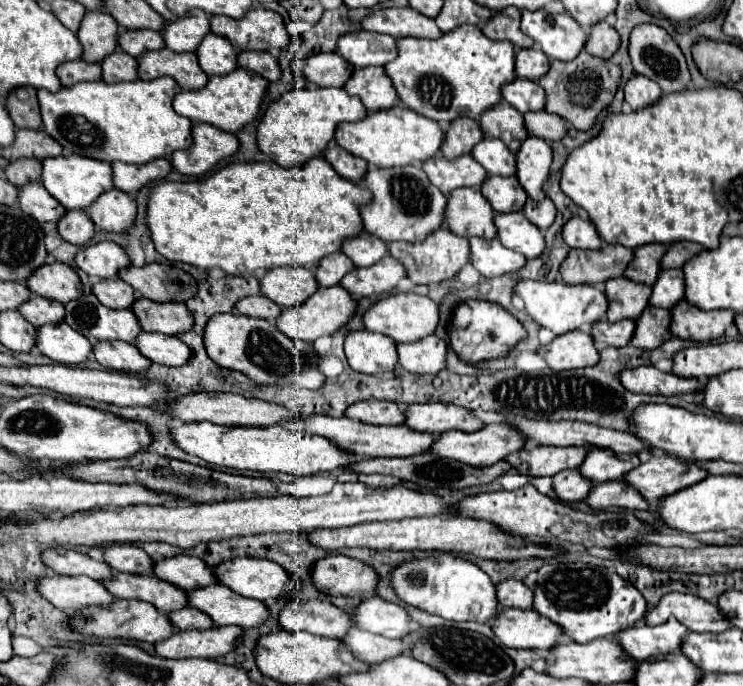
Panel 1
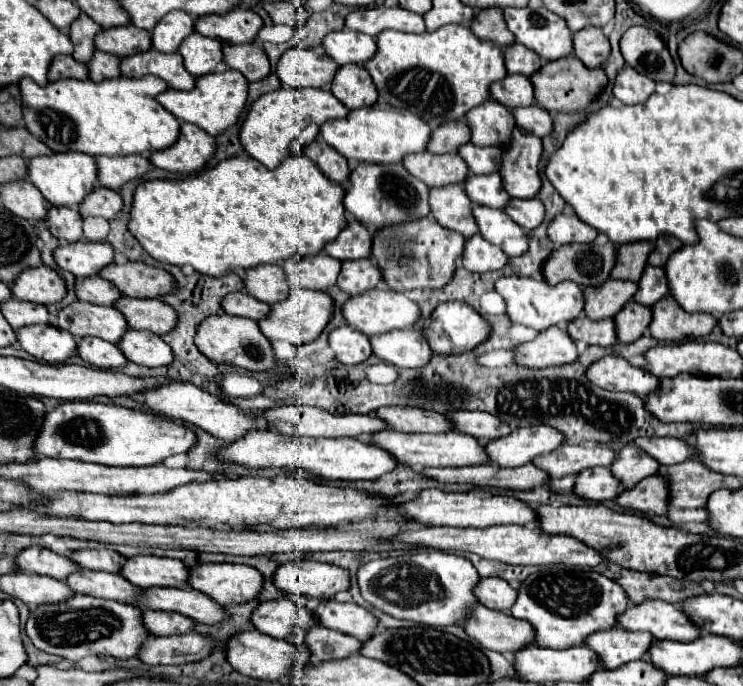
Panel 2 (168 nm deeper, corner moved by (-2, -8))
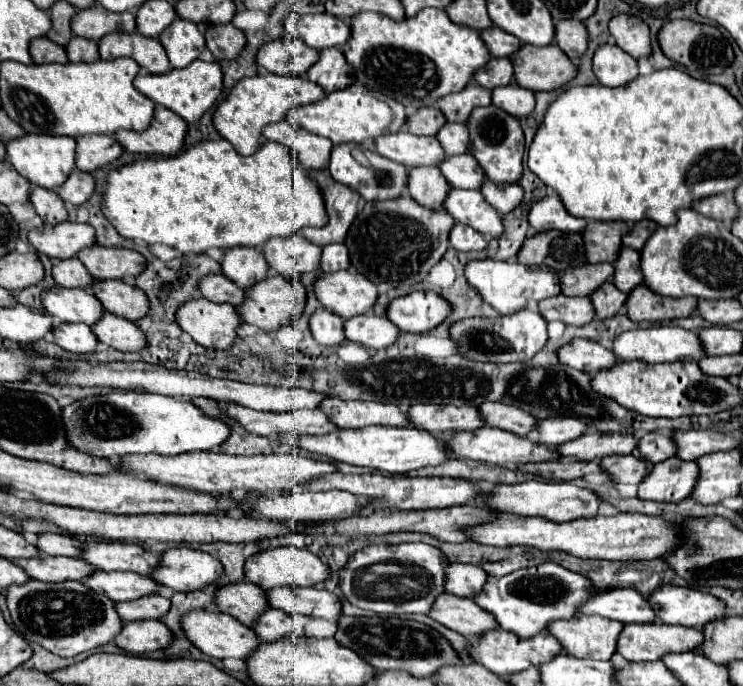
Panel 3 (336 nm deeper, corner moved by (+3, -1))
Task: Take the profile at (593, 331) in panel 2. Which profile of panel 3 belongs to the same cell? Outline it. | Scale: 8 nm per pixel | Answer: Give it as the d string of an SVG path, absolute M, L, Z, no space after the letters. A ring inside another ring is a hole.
M552 297L538 305L538 311L546 321L562 321L566 325L588 325L594 321L594 305L588 297Z

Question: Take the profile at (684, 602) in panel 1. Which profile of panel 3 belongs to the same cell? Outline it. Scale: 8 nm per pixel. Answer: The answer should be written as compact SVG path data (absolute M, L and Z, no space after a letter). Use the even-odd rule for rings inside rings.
M634 587L610 589L598 593L594 601L582 607L584 615L600 615L622 623L654 623L658 617L648 599Z

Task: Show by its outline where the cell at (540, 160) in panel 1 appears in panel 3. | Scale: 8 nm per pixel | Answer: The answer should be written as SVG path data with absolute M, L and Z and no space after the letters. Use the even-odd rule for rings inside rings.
M496 105L474 109L468 123L470 131L470 153L482 165L486 177L494 183L518 183L522 177L522 155L524 155L524 133L520 123Z

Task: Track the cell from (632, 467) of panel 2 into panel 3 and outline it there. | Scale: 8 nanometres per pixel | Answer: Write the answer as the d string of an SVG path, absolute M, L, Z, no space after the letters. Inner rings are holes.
M646 433L644 437L638 439L636 455L638 455L638 459L648 461L650 465L656 465L656 463L666 461L674 455L674 443L670 441L668 435Z

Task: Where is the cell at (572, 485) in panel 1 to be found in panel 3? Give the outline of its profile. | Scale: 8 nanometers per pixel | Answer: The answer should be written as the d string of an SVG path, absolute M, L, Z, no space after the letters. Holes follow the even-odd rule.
M612 455L600 459L600 467L610 475L612 483L640 483L650 465L642 465L634 455Z

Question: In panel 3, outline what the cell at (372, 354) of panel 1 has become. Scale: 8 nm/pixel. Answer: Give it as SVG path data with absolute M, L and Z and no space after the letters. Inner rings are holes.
M318 309L310 317L310 331L314 339L324 347L338 347L346 341L342 317L330 313L328 309Z

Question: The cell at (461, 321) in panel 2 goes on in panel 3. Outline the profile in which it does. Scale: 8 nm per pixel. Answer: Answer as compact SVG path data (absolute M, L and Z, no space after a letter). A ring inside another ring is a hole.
M412 291L410 295L406 297L398 297L390 303L388 307L388 319L398 325L400 331L404 333L426 333L426 331L432 331L436 325L440 325L444 319L448 319L452 313L452 307L450 303L440 297L438 293L434 291Z

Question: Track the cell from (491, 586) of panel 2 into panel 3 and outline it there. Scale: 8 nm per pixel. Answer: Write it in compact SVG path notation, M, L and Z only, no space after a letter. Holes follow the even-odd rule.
M452 563L446 569L446 591L458 597L474 597L486 581L488 575L478 565Z

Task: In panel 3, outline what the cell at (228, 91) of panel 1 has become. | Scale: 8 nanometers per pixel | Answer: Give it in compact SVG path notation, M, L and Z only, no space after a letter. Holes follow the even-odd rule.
M194 61L184 69L172 69L166 75L138 75L134 79L134 87L144 93L148 99L152 99L154 103L174 111L176 115L180 115L186 123L198 123L202 119L202 115L218 101L218 97L222 95L222 81L224 81L224 73L222 67L212 61Z

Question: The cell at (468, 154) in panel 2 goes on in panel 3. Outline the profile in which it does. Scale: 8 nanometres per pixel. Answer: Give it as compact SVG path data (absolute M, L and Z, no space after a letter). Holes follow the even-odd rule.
M446 123L446 127L442 127L442 131L436 135L436 139L442 143L442 147L448 155L462 155L462 153L470 151L470 133L468 133L466 125Z

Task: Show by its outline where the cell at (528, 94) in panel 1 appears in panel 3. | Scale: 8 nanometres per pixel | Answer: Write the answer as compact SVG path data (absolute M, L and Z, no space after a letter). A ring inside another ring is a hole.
M490 59L490 65L484 65L474 73L474 79L478 85L486 89L496 89L496 87L506 87L514 81L514 69L510 59Z

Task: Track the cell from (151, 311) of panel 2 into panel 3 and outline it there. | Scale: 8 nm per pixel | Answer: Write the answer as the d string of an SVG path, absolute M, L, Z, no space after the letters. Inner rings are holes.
M96 281L92 293L108 313L128 321L138 321L150 311L146 293L124 281Z

